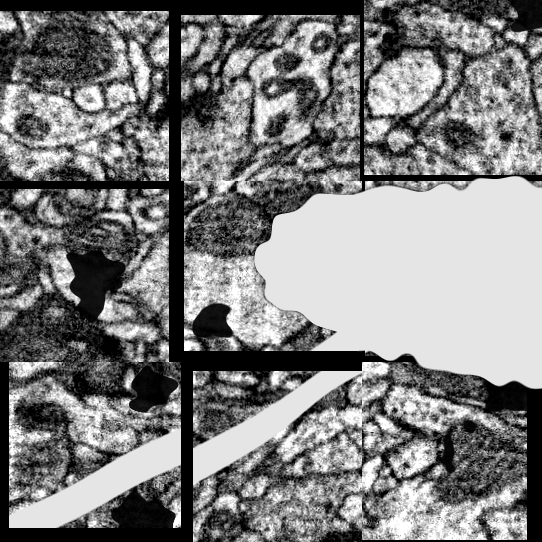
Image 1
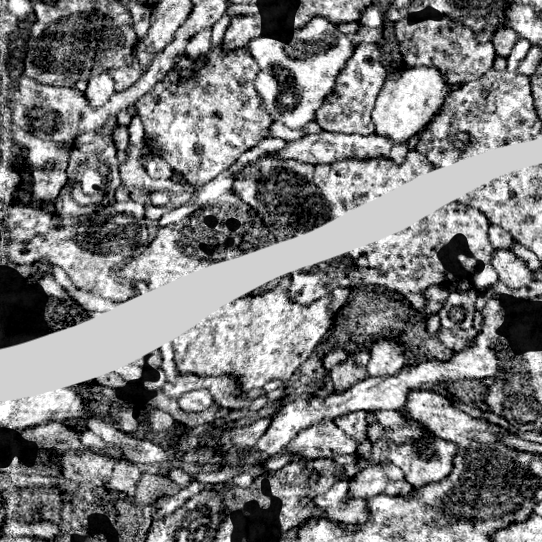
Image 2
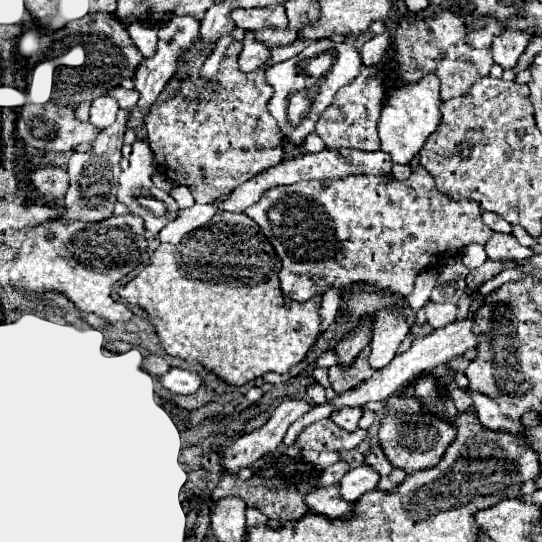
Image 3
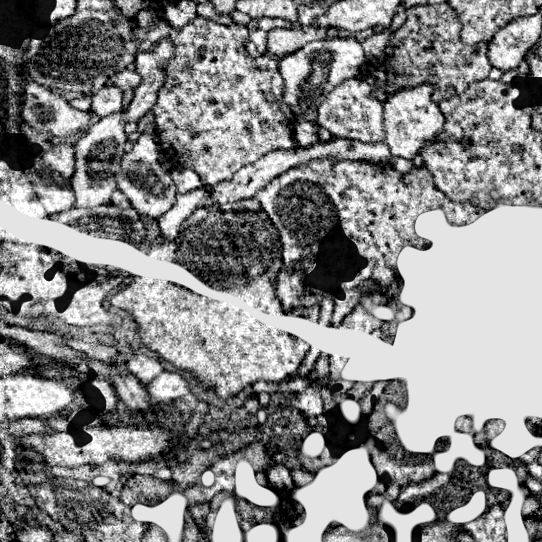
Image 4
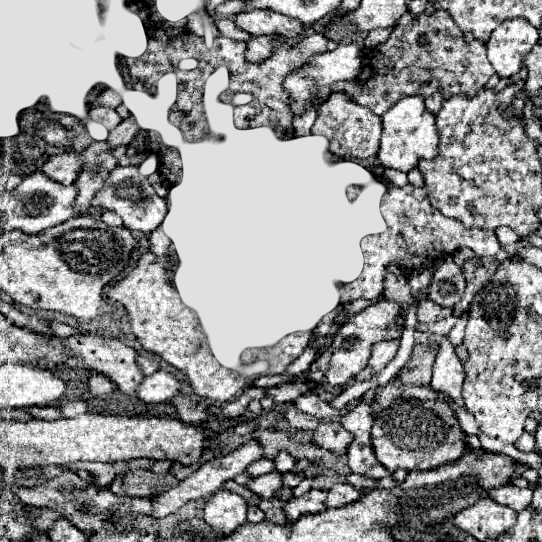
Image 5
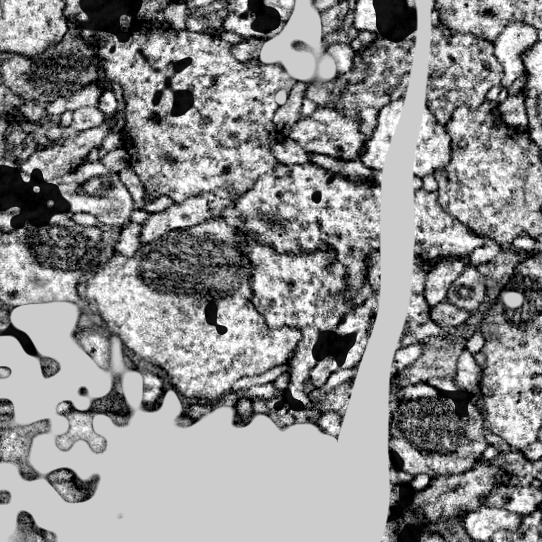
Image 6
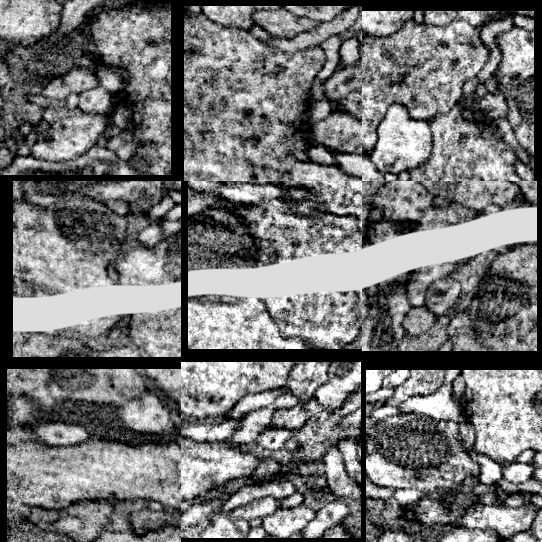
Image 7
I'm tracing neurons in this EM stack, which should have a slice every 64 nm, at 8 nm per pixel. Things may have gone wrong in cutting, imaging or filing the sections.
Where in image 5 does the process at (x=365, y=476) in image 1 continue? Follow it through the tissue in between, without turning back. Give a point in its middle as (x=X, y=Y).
(x=341, y=494)

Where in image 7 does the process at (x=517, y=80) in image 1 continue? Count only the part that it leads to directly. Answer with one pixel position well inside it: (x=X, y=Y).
(x=469, y=180)

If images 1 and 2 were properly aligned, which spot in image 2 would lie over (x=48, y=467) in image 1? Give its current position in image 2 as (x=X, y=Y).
(x=50, y=501)

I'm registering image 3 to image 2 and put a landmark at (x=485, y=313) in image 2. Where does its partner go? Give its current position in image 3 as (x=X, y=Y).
(x=475, y=286)

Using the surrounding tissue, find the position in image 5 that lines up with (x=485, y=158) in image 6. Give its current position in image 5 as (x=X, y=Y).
(x=474, y=156)

